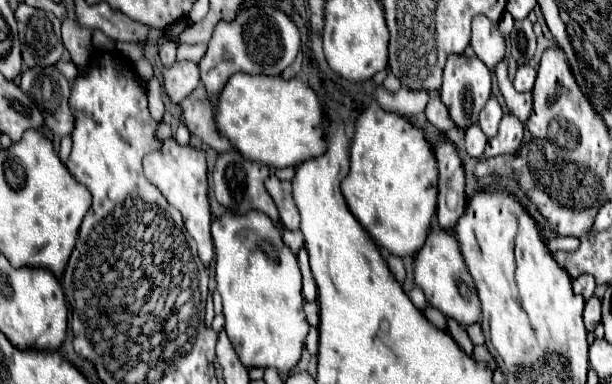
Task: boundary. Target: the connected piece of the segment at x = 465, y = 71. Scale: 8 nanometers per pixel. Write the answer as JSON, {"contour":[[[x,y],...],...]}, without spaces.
{"contour":[[[453,54],[447,58],[445,70],[443,70],[443,86],[439,90],[441,102],[447,106],[451,120],[457,128],[469,128],[469,124],[475,124],[479,118],[481,108],[491,96],[491,70],[477,58],[477,56],[463,56]]]}

